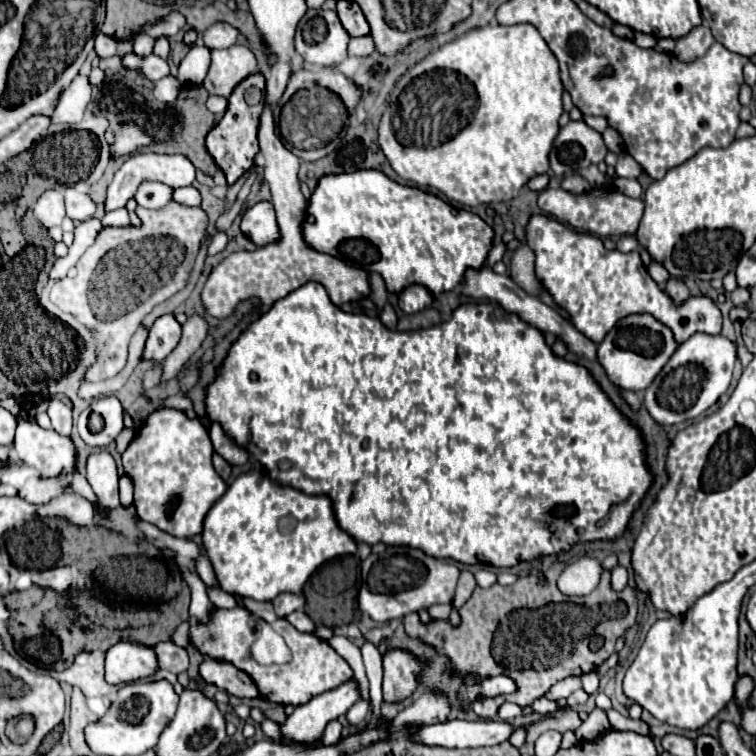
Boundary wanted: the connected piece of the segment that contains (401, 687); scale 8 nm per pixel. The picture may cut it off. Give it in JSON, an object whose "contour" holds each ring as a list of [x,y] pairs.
{"contour":[[[390,651],[384,655],[382,696],[384,701],[404,699],[416,689],[418,663],[404,651]]]}

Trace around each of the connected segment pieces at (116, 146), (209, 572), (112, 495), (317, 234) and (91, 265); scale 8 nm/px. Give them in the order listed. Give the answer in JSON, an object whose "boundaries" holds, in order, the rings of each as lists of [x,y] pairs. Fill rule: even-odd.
{"boundaries":[[[[124,123],[122,129],[124,129],[122,135],[114,135],[112,131],[106,133],[106,139],[108,139],[108,143],[112,145],[114,155],[130,155],[130,153],[134,153],[136,149],[152,143],[152,139],[146,137],[146,135],[144,135],[144,129],[138,127],[136,123]]],[[[201,554],[200,557],[196,559],[196,571],[198,571],[198,575],[200,575],[200,579],[204,581],[204,585],[206,585],[206,587],[220,589],[218,579],[214,579],[214,575],[216,575],[214,565],[212,565],[212,561],[208,559],[206,554]]],[[[102,449],[88,457],[86,479],[104,507],[118,505],[118,465],[110,451]]],[[[354,171],[354,173],[322,177],[310,197],[308,215],[302,229],[304,229],[304,239],[306,243],[310,243],[310,247],[334,255],[338,259],[342,259],[344,253],[342,249],[346,241],[352,239],[370,241],[380,251],[380,259],[362,269],[380,273],[390,293],[400,293],[404,287],[414,283],[426,287],[432,295],[452,291],[456,285],[464,283],[466,269],[482,269],[486,265],[486,257],[494,241],[494,229],[478,215],[464,209],[454,209],[440,197],[420,191],[416,187],[398,185],[396,181],[388,179],[382,171]]],[[[176,201],[168,203],[162,211],[146,211],[146,209],[140,207],[138,213],[140,213],[140,221],[142,221],[140,227],[134,227],[134,225],[128,225],[128,227],[104,227],[104,229],[98,233],[94,245],[90,245],[90,247],[84,251],[84,255],[78,259],[78,265],[76,265],[78,273],[76,273],[76,277],[74,277],[74,279],[60,279],[60,281],[56,281],[56,285],[54,285],[52,291],[50,291],[50,299],[52,299],[62,311],[74,313],[74,317],[76,317],[80,323],[88,325],[88,327],[96,333],[96,337],[98,337],[98,359],[96,359],[96,363],[88,369],[86,381],[110,379],[110,377],[118,375],[118,373],[124,369],[126,359],[128,359],[128,345],[130,345],[130,339],[132,339],[132,335],[136,333],[136,329],[142,325],[144,317],[146,317],[156,305],[160,305],[162,301],[170,299],[174,293],[182,291],[182,289],[188,285],[188,279],[190,279],[190,273],[192,273],[192,267],[194,267],[194,261],[196,261],[196,255],[198,255],[198,249],[200,249],[200,241],[202,241],[202,237],[204,237],[204,233],[206,233],[206,227],[208,227],[208,217],[206,217],[206,213],[204,213],[200,207],[186,207],[186,205],[180,205],[180,203],[176,203]]]]}

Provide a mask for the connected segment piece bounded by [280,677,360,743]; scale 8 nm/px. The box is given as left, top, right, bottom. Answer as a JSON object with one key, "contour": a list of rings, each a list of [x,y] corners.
{"contour":[[[352,677],[340,687],[316,695],[280,725],[286,743],[316,743],[328,721],[344,715],[360,699],[358,681]]]}

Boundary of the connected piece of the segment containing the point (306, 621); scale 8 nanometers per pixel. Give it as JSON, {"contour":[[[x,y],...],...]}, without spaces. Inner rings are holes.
{"contour":[[[294,611],[294,613],[286,615],[286,619],[288,619],[298,631],[304,631],[304,633],[312,633],[312,631],[314,631],[314,621],[312,621],[304,611]]]}

